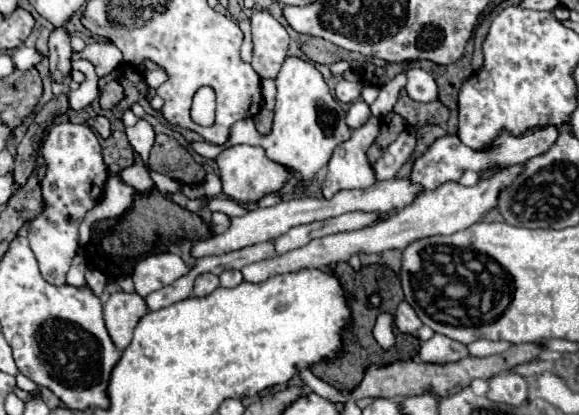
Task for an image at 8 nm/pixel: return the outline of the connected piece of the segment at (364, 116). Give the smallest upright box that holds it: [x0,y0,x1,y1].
[347,100,371,130]

